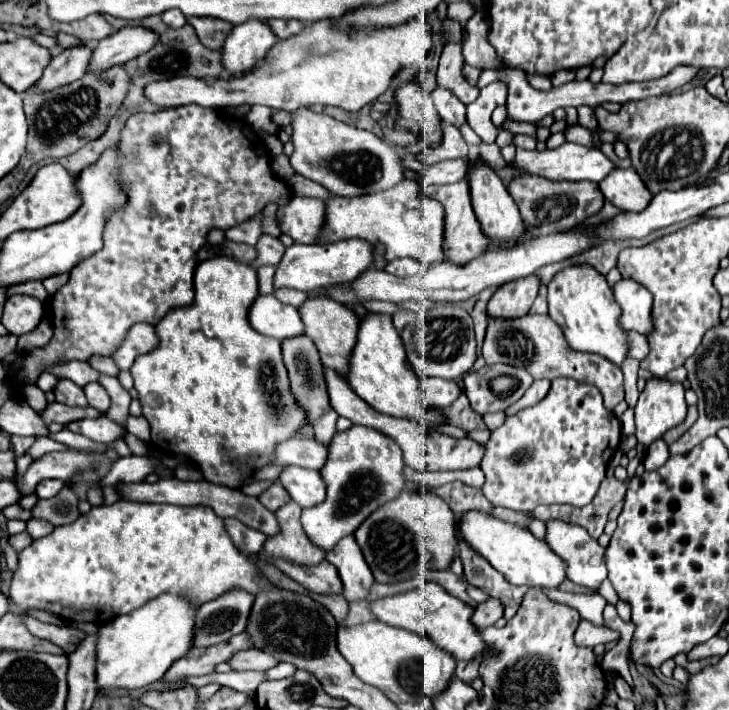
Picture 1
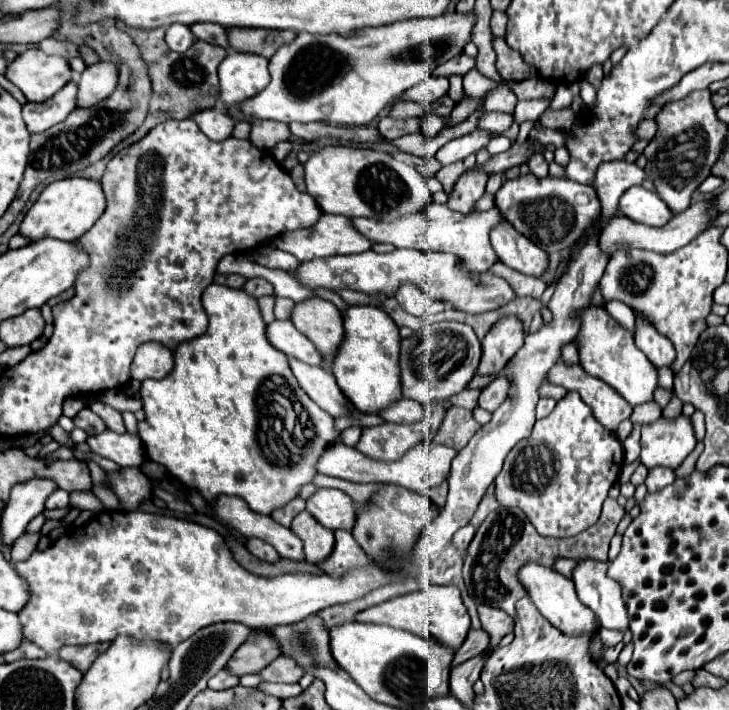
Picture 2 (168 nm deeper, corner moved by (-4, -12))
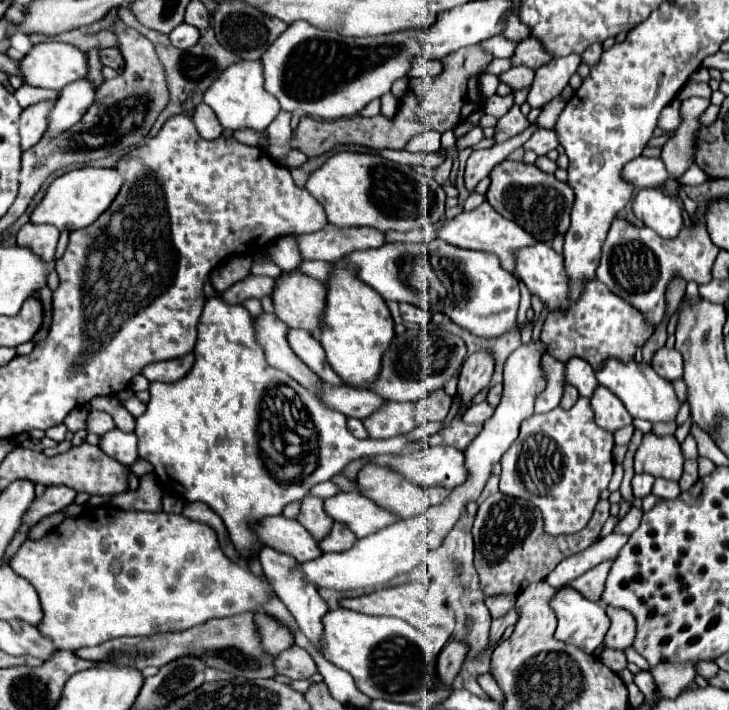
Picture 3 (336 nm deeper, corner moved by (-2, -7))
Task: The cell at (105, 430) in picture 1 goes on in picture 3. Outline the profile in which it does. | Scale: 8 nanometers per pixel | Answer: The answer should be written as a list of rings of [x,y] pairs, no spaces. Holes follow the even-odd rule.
[[[112,429],[100,439],[100,449],[120,461],[122,465],[132,465],[138,459],[138,439],[134,433],[124,433],[120,429]]]

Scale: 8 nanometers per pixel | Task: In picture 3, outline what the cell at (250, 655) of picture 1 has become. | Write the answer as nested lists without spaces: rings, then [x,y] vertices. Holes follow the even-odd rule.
[[[292,645],[290,649],[282,651],[276,657],[274,665],[280,675],[286,675],[290,679],[310,679],[318,671],[318,667],[316,667],[314,659],[308,655],[308,651],[298,645]]]

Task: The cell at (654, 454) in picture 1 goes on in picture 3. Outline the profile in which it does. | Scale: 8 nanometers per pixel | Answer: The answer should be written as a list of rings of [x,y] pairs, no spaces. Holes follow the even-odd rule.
[[[656,479],[654,483],[654,489],[652,489],[654,495],[662,497],[662,499],[676,499],[680,495],[680,487],[676,481],[666,481],[666,479]]]

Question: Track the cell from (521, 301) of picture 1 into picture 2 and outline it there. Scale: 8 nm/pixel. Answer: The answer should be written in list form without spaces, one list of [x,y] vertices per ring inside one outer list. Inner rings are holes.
[[[502,316],[482,340],[482,360],[478,366],[478,374],[498,374],[506,366],[506,362],[520,350],[524,344],[524,326],[518,316]]]

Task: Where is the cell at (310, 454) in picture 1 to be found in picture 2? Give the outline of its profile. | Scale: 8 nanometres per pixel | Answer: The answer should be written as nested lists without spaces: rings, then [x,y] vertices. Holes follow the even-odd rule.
[[[336,442],[330,448],[326,448],[324,454],[320,456],[320,460],[316,462],[316,472],[344,478],[350,482],[390,482],[390,484],[398,484],[408,490],[426,494],[426,490],[438,486],[440,482],[444,482],[448,478],[448,470],[450,470],[450,464],[456,458],[456,454],[458,454],[458,450],[454,450],[450,446],[436,444],[436,442],[420,442],[414,448],[410,448],[410,452],[406,452],[402,460],[376,462],[376,460],[370,460],[368,456],[362,456],[356,448]]]

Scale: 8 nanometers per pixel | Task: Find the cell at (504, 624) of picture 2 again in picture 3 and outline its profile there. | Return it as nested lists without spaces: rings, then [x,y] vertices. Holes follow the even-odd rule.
[[[492,595],[486,597],[486,607],[492,613],[492,617],[502,617],[508,613],[508,609],[512,609],[516,603],[516,595]]]

